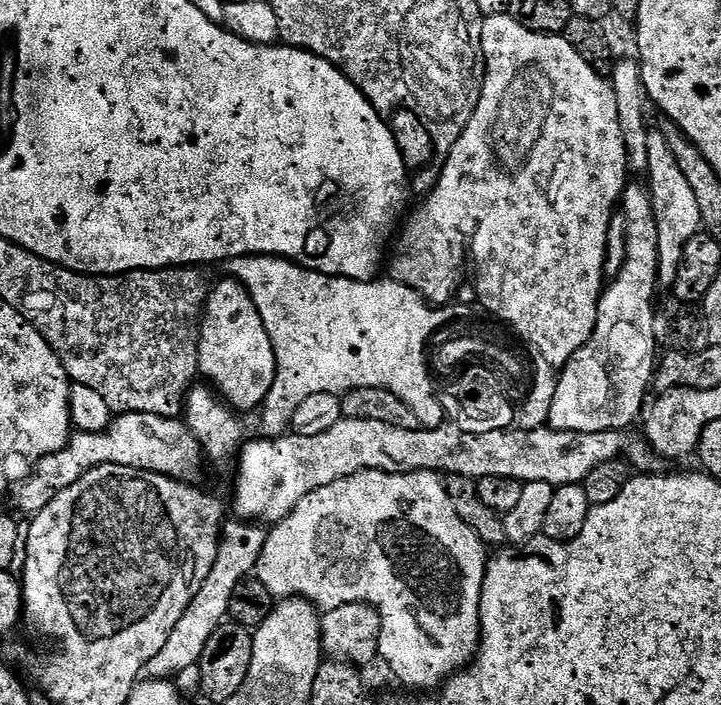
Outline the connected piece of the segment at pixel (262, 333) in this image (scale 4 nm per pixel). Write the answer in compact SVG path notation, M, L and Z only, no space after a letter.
M223 278L209 291L208 303L204 306L204 315L200 321L200 359L199 375L205 376L207 383L226 401L229 408L237 413L255 413L263 404L266 394L272 388L276 374L276 355L272 349L272 339L250 298L244 285L238 280Z

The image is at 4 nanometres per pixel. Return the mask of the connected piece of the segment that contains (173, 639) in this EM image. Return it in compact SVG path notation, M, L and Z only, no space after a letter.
M228 518L224 521L224 527L220 534L218 546L218 558L214 558L214 570L202 582L202 590L194 594L194 602L186 606L182 618L178 618L178 626L170 630L170 638L166 638L166 646L146 662L143 675L149 680L163 680L175 678L186 666L194 666L200 663L202 650L206 650L206 642L210 642L210 634L225 623L230 606L230 594L234 594L234 586L242 582L244 576L253 571L252 568L260 560L260 551L268 544L268 536L265 529L259 523Z

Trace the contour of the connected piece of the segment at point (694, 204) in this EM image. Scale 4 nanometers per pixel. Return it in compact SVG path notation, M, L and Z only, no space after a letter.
M658 130L649 131L646 138L646 162L646 183L648 193L652 195L654 218L658 226L658 280L661 285L670 286L678 272L678 262L686 242L701 231L700 211L694 190L690 190L678 161L674 159L674 154L670 154L670 146L666 146L666 138Z

